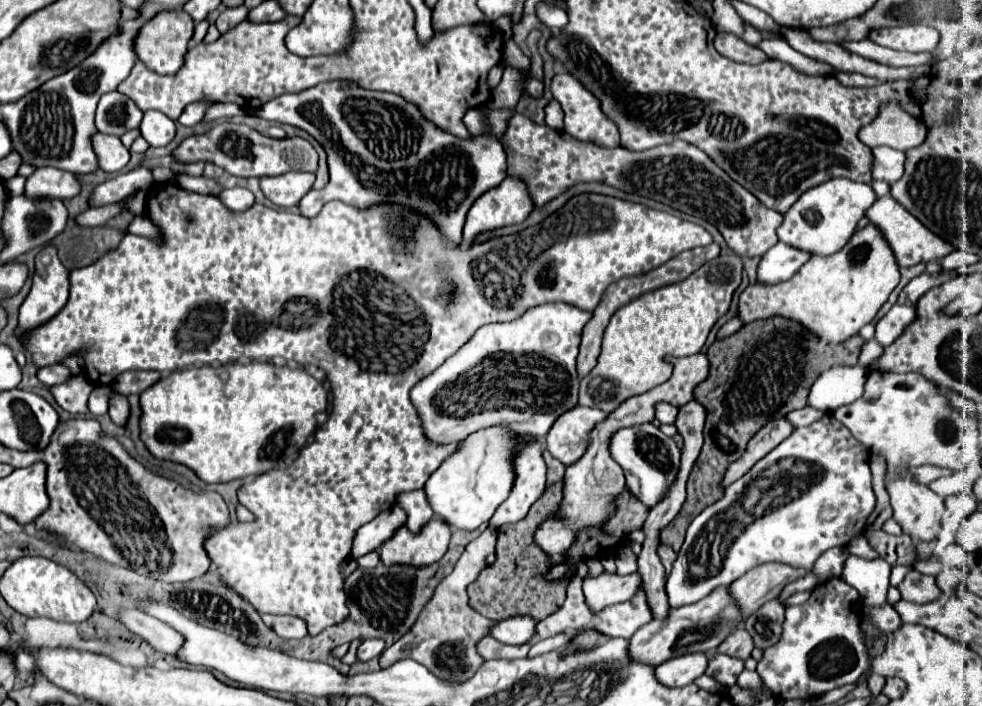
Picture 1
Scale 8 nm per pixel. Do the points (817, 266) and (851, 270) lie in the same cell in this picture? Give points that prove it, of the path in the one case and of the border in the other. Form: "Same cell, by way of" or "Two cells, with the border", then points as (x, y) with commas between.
Same cell, by way of (833, 277)

